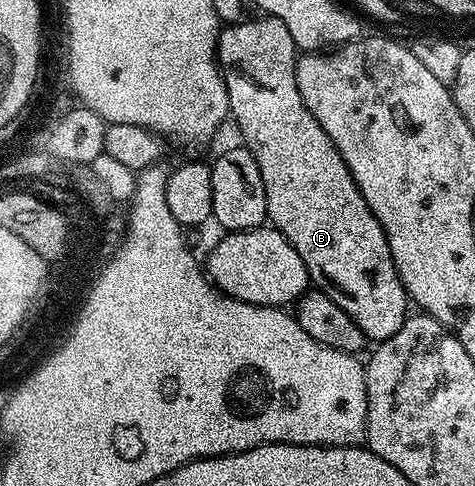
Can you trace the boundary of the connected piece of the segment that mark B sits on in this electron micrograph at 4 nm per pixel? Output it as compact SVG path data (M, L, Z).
M259 18L225 26L216 41L216 58L224 77L231 118L236 118L236 127L244 138L241 139L243 146L258 161L258 173L262 173L262 185L266 185L268 219L298 249L309 280L355 321L365 340L383 341L394 337L410 314L410 300L396 272L386 233L370 205L366 205L334 141L314 121L302 101L302 93L298 93L298 48L290 37L290 29L277 19Z

